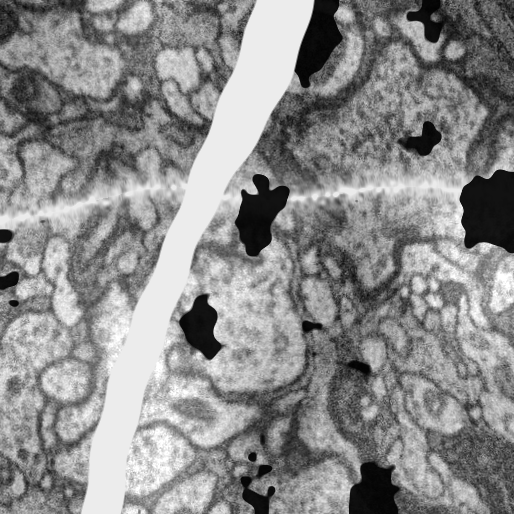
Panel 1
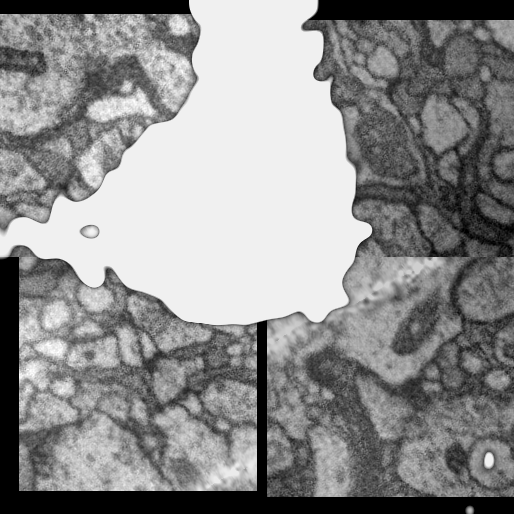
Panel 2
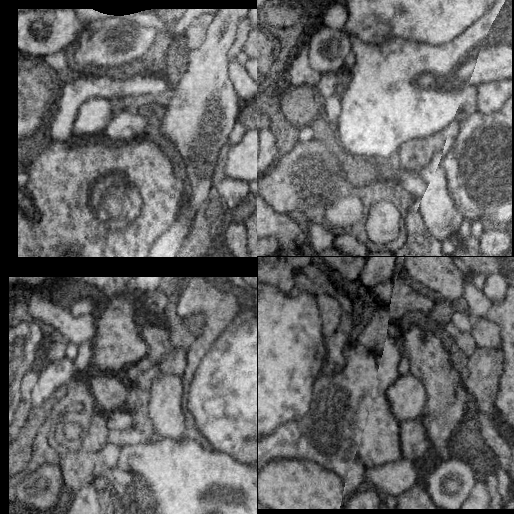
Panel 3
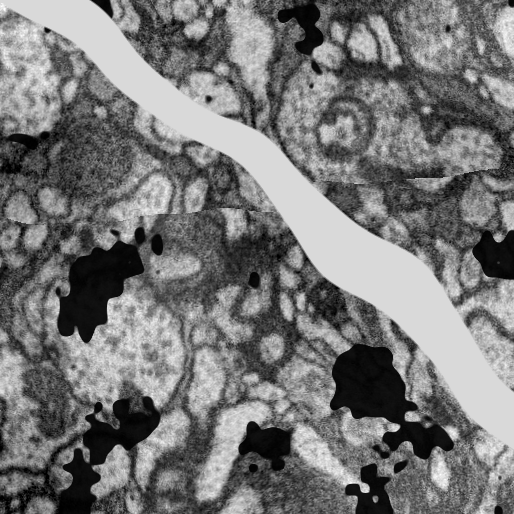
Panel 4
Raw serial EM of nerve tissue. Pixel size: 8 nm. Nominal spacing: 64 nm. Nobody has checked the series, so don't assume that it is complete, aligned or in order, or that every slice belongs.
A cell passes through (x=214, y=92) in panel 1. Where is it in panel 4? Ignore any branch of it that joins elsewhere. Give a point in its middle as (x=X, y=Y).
(x=202, y=154)

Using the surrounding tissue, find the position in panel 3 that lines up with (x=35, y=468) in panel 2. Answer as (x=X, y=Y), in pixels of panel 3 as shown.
(x=231, y=324)

